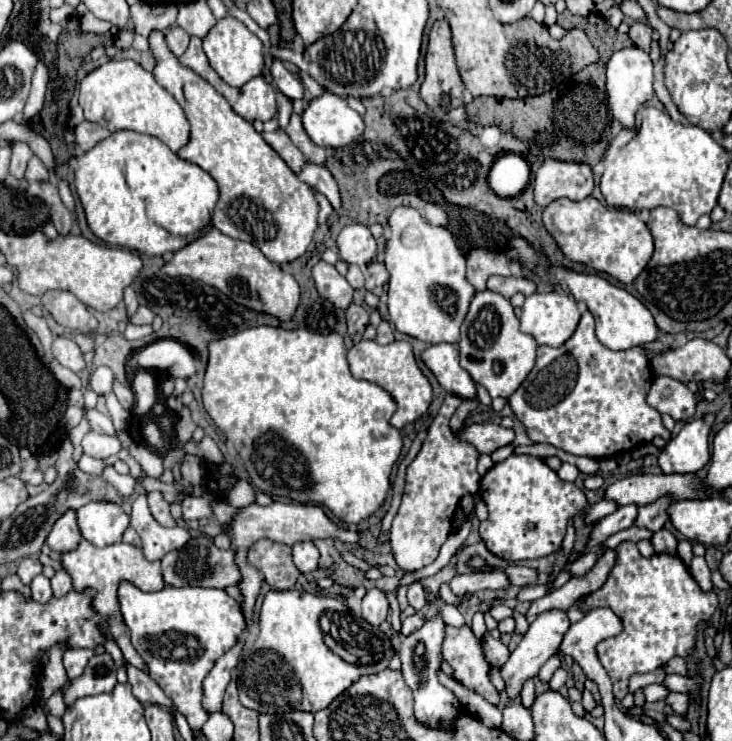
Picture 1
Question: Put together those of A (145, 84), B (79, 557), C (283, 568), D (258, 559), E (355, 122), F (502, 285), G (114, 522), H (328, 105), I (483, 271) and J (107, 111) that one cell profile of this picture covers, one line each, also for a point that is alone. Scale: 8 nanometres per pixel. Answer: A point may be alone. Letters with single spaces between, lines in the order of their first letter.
A J
B
C D
E H
F
G
I

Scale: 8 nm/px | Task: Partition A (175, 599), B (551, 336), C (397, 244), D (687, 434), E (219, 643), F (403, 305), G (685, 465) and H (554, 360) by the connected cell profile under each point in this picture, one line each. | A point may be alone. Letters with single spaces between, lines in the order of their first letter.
A E
B
C F
D G
H

